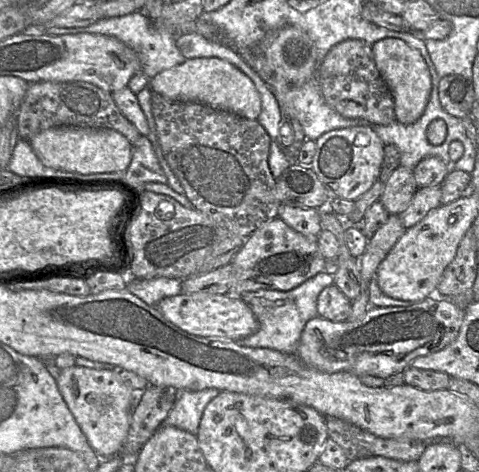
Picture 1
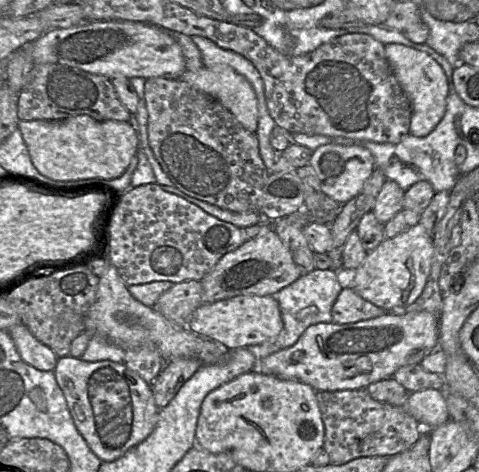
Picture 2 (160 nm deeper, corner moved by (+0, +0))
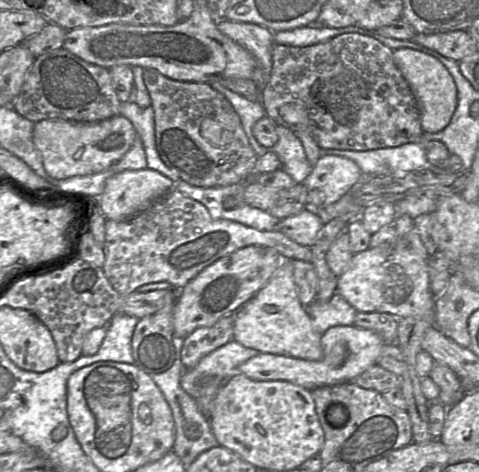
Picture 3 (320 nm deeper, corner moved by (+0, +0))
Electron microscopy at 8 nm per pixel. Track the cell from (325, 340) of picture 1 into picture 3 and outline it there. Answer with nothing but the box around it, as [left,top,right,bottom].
[237,326,384,391]

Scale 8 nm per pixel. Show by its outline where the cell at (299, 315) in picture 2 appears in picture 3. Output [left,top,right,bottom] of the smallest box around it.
[306,292,358,334]

